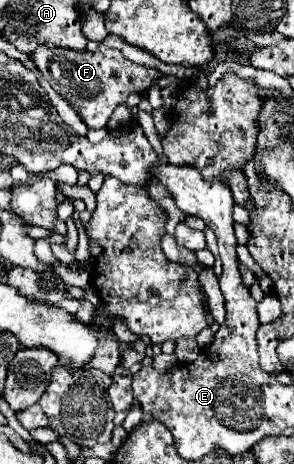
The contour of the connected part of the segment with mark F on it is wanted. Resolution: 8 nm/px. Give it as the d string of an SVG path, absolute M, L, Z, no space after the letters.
M100 43L98 51L74 51L42 45L32 53L32 61L36 63L44 79L52 85L52 89L58 91L74 111L78 111L78 115L90 129L106 127L116 105L124 103L130 93L148 89L156 77L162 77L162 73L158 73L156 69L136 65L118 49L110 49L104 43Z

